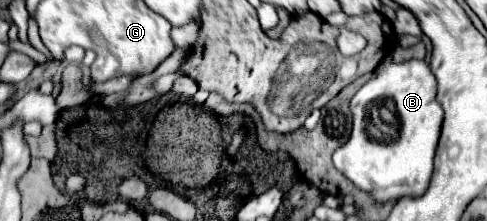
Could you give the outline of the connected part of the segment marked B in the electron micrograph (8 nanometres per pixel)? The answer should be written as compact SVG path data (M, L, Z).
M416 59L404 63L378 63L378 67L372 71L372 77L352 97L350 111L354 115L352 135L344 147L334 151L334 167L344 173L344 177L348 177L354 187L366 191L380 205L398 201L402 197L420 197L428 189L432 177L432 159L438 147L440 127L444 119L444 111L436 101L436 77L430 71L428 63Z

